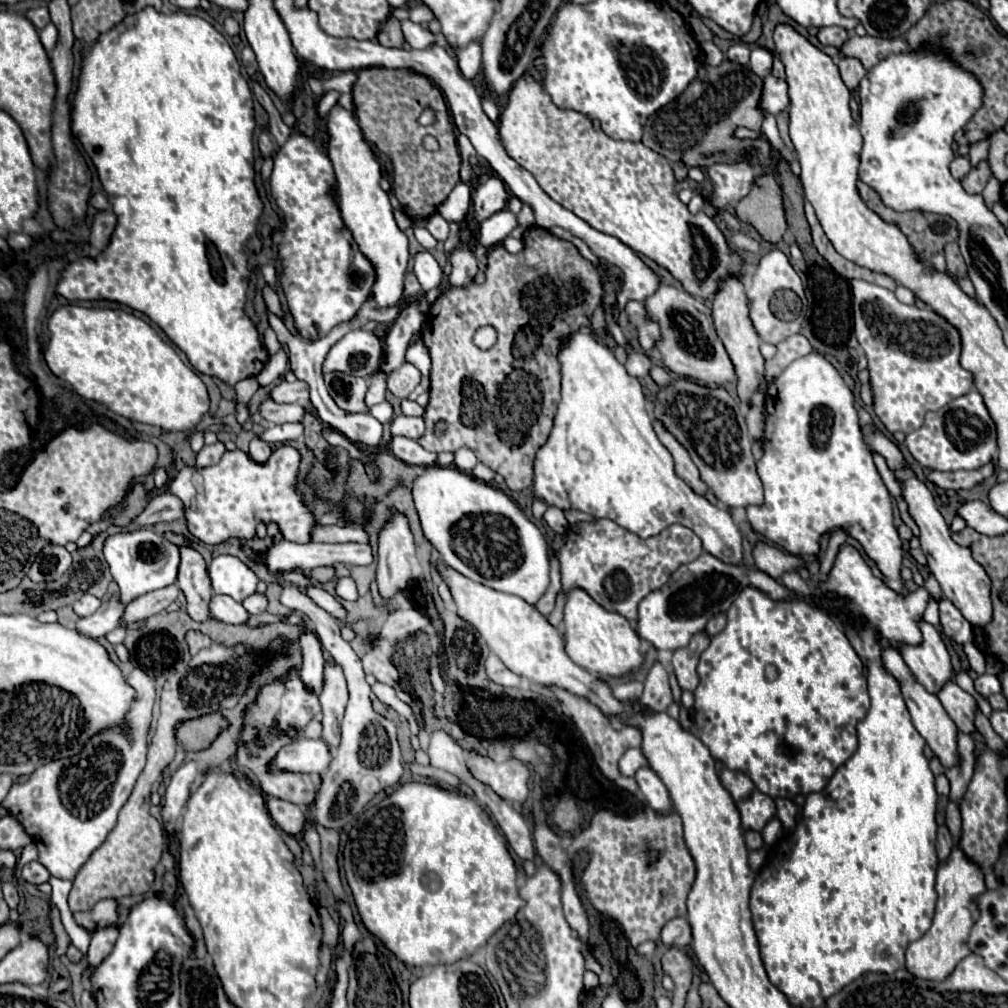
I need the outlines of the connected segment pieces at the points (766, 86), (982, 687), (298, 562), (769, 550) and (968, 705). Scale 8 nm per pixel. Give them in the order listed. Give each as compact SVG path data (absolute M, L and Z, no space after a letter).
M767 75L763 79L763 93L759 101L759 109L763 113L773 113L777 115L779 111L787 109L789 97L787 97L787 83L785 79L777 79L773 75Z
M985 673L985 675L981 675L981 677L975 679L975 689L977 689L983 697L989 697L989 695L993 695L993 693L1001 693L1001 681L999 681L997 675Z
M275 541L269 549L267 567L271 573L275 571L291 571L303 569L311 571L321 565L371 565L373 551L371 545L363 543L307 543L295 545L291 541Z
M757 543L753 549L755 557L755 567L763 569L767 575L779 579L785 571L793 571L801 567L801 559L789 553L783 553L781 549L767 545L767 543Z
M947 681L947 685L939 689L937 697L943 709L953 719L953 723L959 727L959 731L971 735L975 731L975 725L973 725L973 715L977 709L975 699L969 693L965 693L959 685L955 685L953 681Z

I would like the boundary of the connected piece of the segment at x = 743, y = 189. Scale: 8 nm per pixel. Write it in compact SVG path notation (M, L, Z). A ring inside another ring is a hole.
M745 161L715 163L707 167L707 177L713 185L713 191L709 193L707 199L709 205L713 209L725 209L751 191L751 185L755 181L755 171Z

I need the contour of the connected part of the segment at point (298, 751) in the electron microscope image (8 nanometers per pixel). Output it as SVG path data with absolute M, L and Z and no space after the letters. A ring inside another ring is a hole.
M299 739L279 751L271 769L321 775L331 759L331 747L323 739Z

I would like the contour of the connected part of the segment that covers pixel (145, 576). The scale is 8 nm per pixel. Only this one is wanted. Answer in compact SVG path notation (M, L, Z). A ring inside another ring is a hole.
M137 529L133 533L129 531L129 533L117 533L117 535L107 537L103 553L109 563L111 575L115 583L119 585L121 603L129 603L145 593L169 587L177 581L179 563L181 563L179 547L167 541L163 535L157 535L149 529Z

